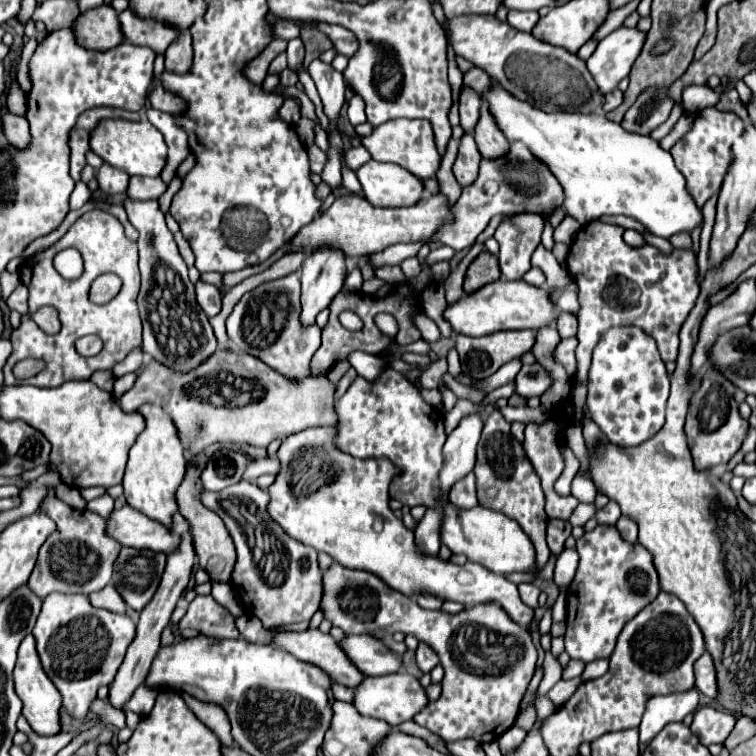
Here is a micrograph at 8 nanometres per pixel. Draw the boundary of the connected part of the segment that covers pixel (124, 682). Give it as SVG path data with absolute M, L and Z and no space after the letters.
M186 529L180 535L178 547L172 553L168 553L166 571L162 575L162 581L160 581L160 587L158 587L156 595L150 599L148 607L144 607L140 611L140 619L138 619L138 625L136 625L136 639L130 643L128 653L126 653L118 673L116 673L116 679L110 685L110 703L112 703L112 707L120 709L132 697L136 687L144 681L144 675L148 675L148 667L152 665L152 659L156 657L156 649L160 649L160 633L170 623L170 615L172 615L178 599L182 597L184 589L188 587L190 573L192 573L192 567L194 567L194 557L196 557L196 553L194 553L194 545L192 545L192 535Z

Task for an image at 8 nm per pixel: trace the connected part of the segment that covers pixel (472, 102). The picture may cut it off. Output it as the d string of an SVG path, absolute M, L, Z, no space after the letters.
M462 87L462 97L460 97L460 127L464 133L474 133L474 127L480 119L480 99L470 87Z

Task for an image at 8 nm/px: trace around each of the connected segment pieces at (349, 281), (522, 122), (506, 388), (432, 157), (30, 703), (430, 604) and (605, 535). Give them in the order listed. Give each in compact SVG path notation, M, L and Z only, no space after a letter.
M356 267L348 273L348 277L344 279L344 287L342 289L348 289L348 293L358 293L361 291L363 283L363 277L361 270Z
M492 81L488 91L478 93L478 97L488 103L488 111L494 117L498 129L504 133L504 137L510 143L512 141L526 143L532 155L552 171L552 175L558 179L564 191L562 207L566 215L574 217L578 223L590 223L594 219L600 219L602 215L628 215L638 219L648 231L664 239L668 239L674 233L692 231L694 227L702 225L702 211L696 207L694 199L688 197L684 175L676 169L672 155L664 151L656 139L624 131L622 125L612 123L604 115L594 113L584 115L566 111L544 113L534 105L514 97L498 81Z
M514 379L510 381L510 383L506 383L506 385L502 385L502 387L498 387L498 389L494 389L490 395L488 395L488 399L486 399L486 403L488 401L498 401L500 397L510 397L514 393Z
M390 119L374 127L374 131L368 137L362 137L362 145L368 149L374 161L396 163L420 179L428 179L436 175L440 167L440 155L434 145L432 127L424 119Z
M28 635L18 649L18 661L16 661L16 669L14 669L14 683L16 683L16 695L22 699L24 703L24 717L28 719L32 731L36 731L38 735L56 735L60 733L60 709L62 709L62 695L60 691L54 687L54 683L48 679L48 675L44 673L38 653L36 653L36 643L34 637Z
M416 595L416 601L422 608L428 610L439 610L444 603L444 599L438 595Z
M598 525L594 531L588 531L578 539L576 549L580 553L580 565L578 565L574 581L568 587L568 617L566 617L568 627L566 627L564 639L566 639L566 651L572 659L590 663L590 661L606 659L612 655L622 627L652 599L656 599L656 595L660 593L660 583L658 583L658 575L656 575L656 569L652 567L652 557L648 555L648 551L638 547L638 543L628 545L626 541L622 541L616 527Z

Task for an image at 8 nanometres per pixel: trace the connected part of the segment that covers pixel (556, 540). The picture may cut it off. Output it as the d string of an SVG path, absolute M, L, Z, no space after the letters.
M558 519L548 521L548 547L552 555L562 553L564 541L570 537L570 531L572 531L572 525L568 521L558 521Z

